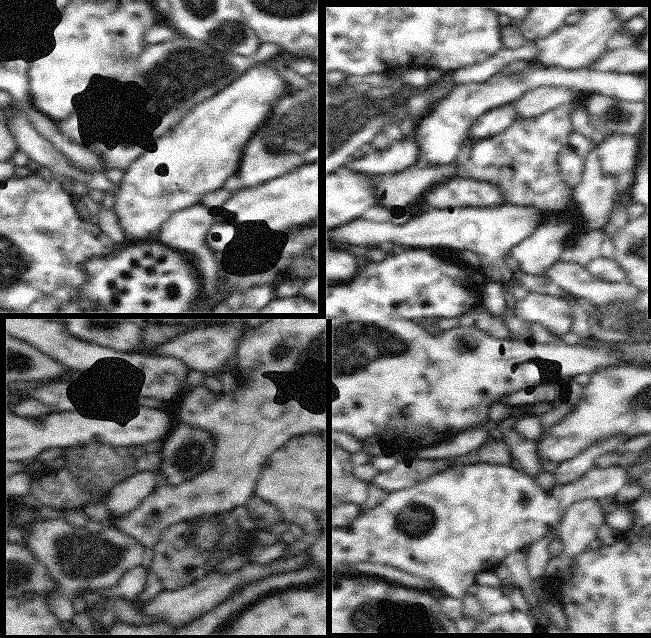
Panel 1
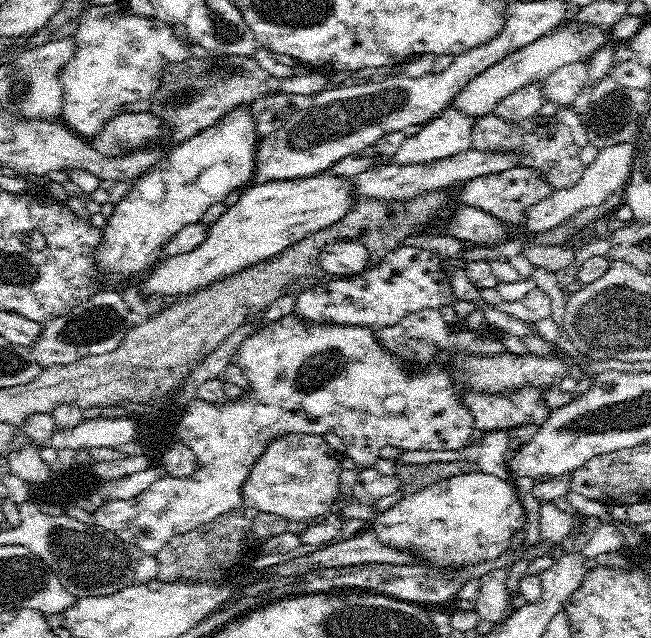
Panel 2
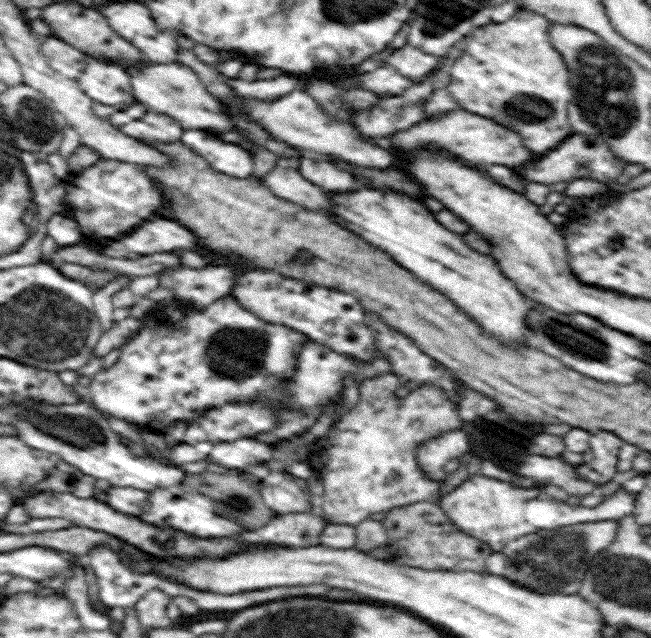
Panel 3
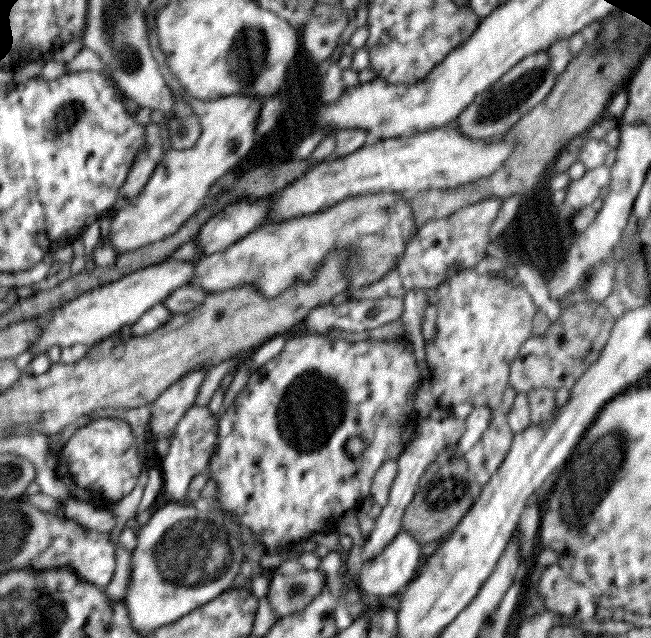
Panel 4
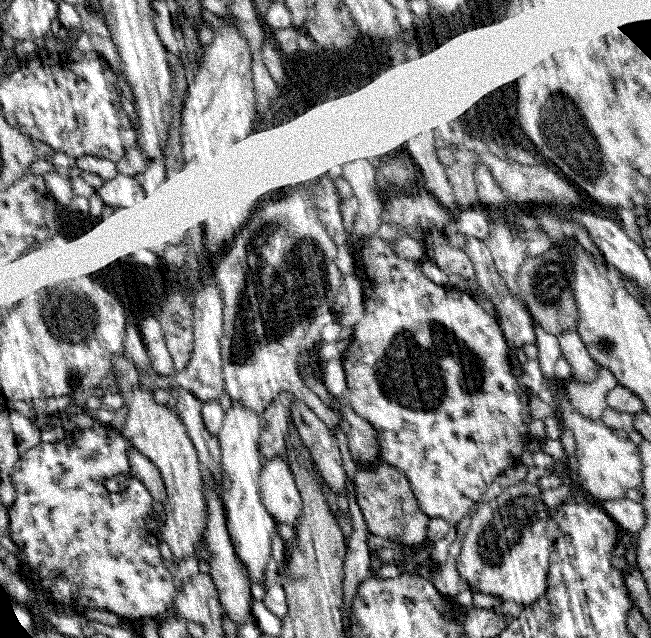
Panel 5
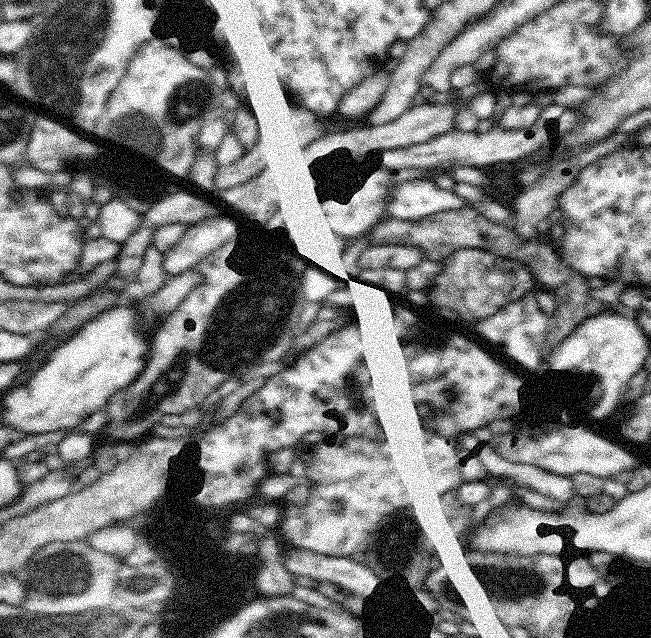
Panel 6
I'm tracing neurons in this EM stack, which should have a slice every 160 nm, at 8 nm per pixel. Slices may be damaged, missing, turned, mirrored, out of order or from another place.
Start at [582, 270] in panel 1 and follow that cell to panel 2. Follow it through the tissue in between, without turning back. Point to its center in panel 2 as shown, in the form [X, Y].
[558, 259]

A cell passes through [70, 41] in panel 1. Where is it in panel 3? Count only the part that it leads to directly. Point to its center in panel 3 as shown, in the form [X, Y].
[509, 71]

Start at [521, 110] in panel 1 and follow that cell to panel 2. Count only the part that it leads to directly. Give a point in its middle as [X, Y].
[563, 86]

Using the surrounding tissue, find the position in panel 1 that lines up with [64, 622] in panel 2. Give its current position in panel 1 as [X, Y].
[69, 619]

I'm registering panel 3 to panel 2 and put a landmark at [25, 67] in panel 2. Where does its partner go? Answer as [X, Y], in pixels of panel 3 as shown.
[625, 67]

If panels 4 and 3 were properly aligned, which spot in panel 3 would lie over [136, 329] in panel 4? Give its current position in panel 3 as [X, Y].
[218, 163]

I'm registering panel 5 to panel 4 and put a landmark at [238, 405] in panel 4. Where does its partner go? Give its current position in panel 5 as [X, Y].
[378, 446]

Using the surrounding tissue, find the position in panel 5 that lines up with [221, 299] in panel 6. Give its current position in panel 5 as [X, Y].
[270, 274]

